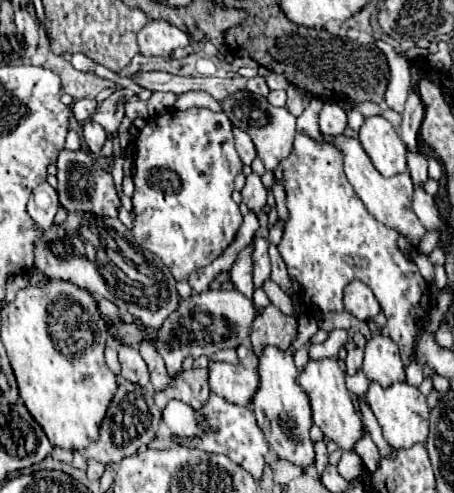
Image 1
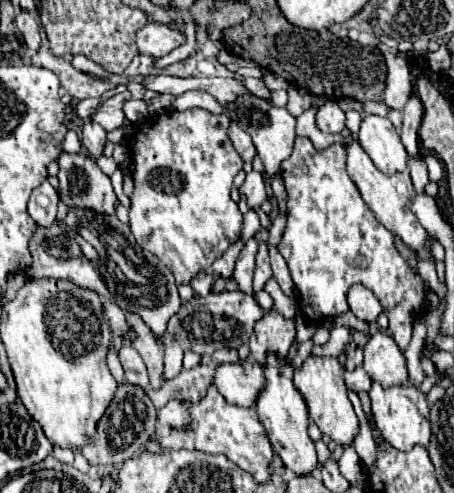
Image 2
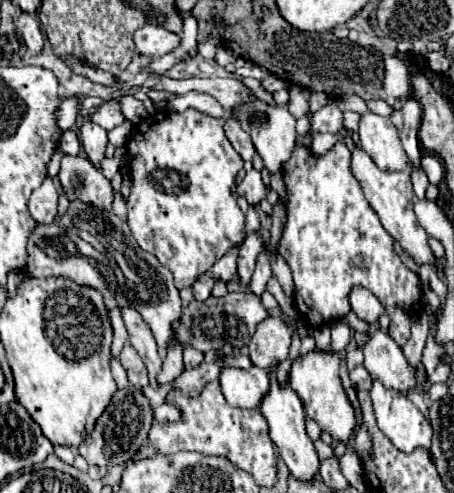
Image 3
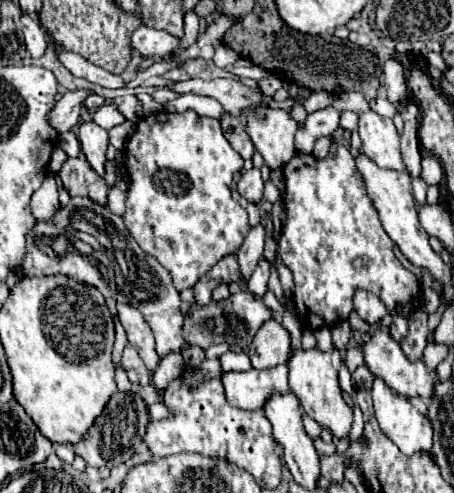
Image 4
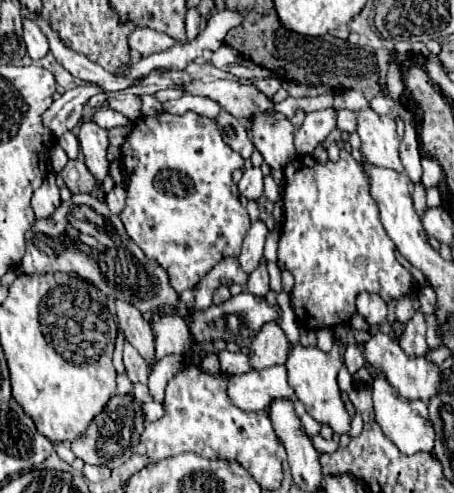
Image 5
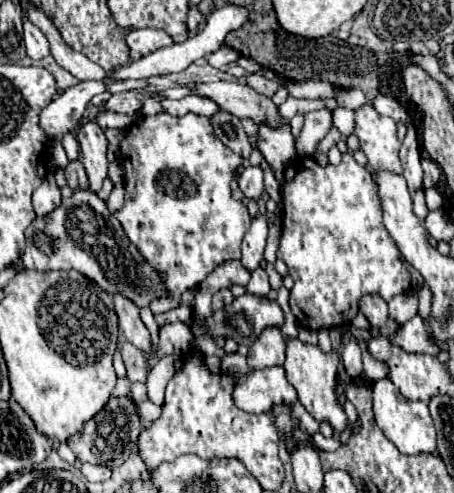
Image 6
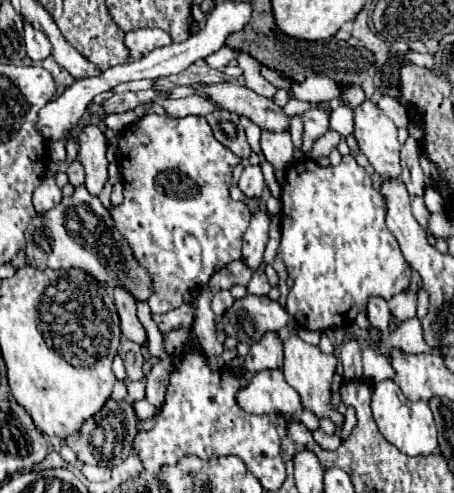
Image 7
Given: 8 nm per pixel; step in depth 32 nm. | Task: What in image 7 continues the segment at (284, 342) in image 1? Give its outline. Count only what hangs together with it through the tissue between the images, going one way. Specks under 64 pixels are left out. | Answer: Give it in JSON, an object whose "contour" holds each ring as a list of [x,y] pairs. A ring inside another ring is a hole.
{"contour":[[[268,332],[268,336],[262,336],[258,344],[250,346],[250,352],[246,356],[246,368],[250,374],[270,368],[282,368],[284,360],[284,348],[278,332]]]}

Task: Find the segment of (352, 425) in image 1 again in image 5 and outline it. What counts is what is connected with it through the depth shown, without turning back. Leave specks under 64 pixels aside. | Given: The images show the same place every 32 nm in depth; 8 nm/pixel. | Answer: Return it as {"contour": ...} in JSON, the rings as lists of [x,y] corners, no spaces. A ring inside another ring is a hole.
{"contour":[[[296,344],[290,348],[286,368],[288,368],[288,384],[292,386],[296,398],[304,404],[306,412],[320,424],[326,424],[332,428],[334,434],[342,436],[350,430],[352,416],[348,414],[342,398],[340,398],[340,388],[336,382],[338,370],[342,366],[342,358],[338,354],[338,348],[332,348],[330,352],[322,352],[316,346],[304,348],[302,344]]]}

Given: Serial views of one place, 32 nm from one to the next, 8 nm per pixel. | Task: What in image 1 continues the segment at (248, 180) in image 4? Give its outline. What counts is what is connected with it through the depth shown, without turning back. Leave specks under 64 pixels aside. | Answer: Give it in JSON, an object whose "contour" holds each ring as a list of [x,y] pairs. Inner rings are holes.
{"contour":[[[252,172],[252,174],[246,178],[246,186],[244,186],[244,190],[242,190],[240,194],[242,194],[242,200],[244,200],[244,204],[248,206],[250,212],[258,214],[260,210],[264,210],[268,192],[266,192],[266,188],[264,188],[264,184],[262,184],[262,180],[260,180],[258,174]]]}

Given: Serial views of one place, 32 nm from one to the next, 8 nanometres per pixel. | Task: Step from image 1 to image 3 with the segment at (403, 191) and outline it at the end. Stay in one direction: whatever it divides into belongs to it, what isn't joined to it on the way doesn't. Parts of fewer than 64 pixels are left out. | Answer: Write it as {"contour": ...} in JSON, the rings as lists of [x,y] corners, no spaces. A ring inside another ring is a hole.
{"contour":[[[350,158],[350,172],[352,176],[356,176],[364,198],[368,200],[368,204],[372,206],[372,210],[378,214],[382,226],[390,232],[392,238],[396,238],[402,248],[414,256],[414,260],[418,264],[434,264],[436,266],[436,258],[428,246],[428,234],[424,232],[424,228],[418,224],[418,218],[412,210],[412,200],[414,200],[414,192],[412,192],[412,182],[410,182],[410,170],[404,172],[382,172],[374,162],[370,162],[370,158]]]}

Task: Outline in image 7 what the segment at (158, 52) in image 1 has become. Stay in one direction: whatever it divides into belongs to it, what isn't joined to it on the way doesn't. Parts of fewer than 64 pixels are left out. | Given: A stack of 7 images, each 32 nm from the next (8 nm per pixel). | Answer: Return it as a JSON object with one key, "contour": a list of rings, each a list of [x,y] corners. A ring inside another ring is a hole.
{"contour":[[[142,28],[142,30],[134,30],[126,34],[126,46],[132,52],[138,52],[142,56],[168,44],[172,44],[172,38],[160,28]]]}

